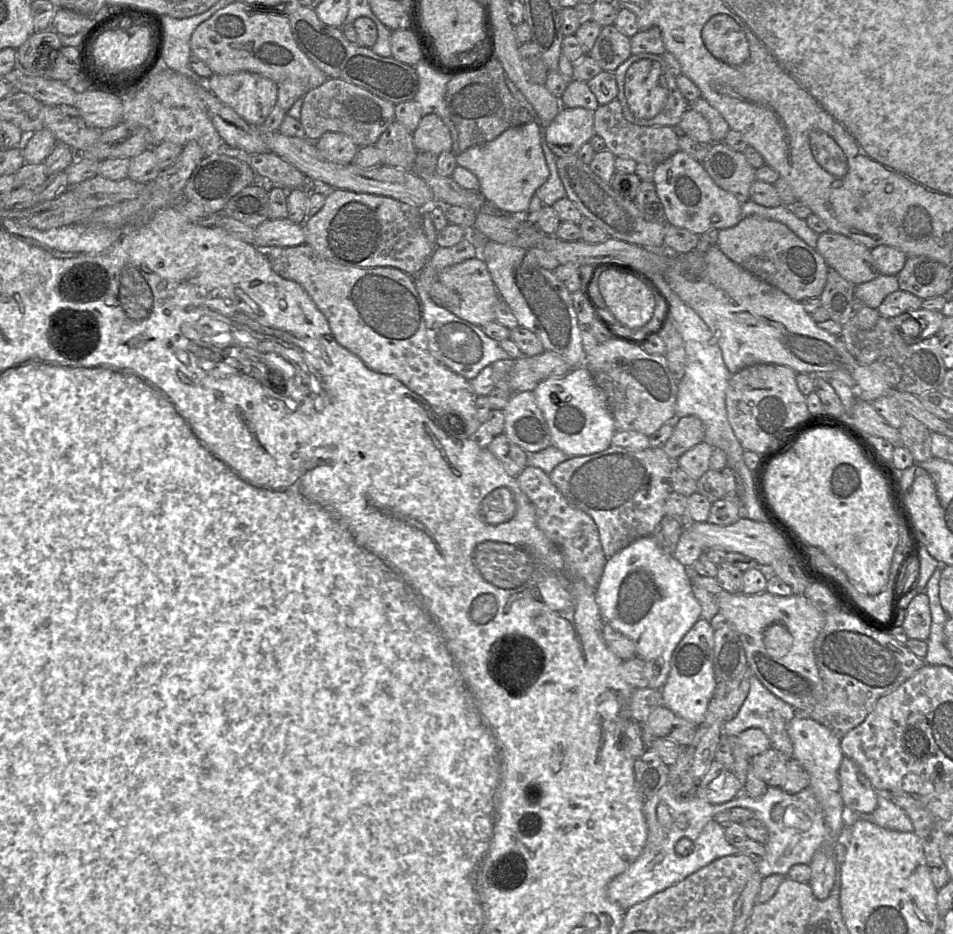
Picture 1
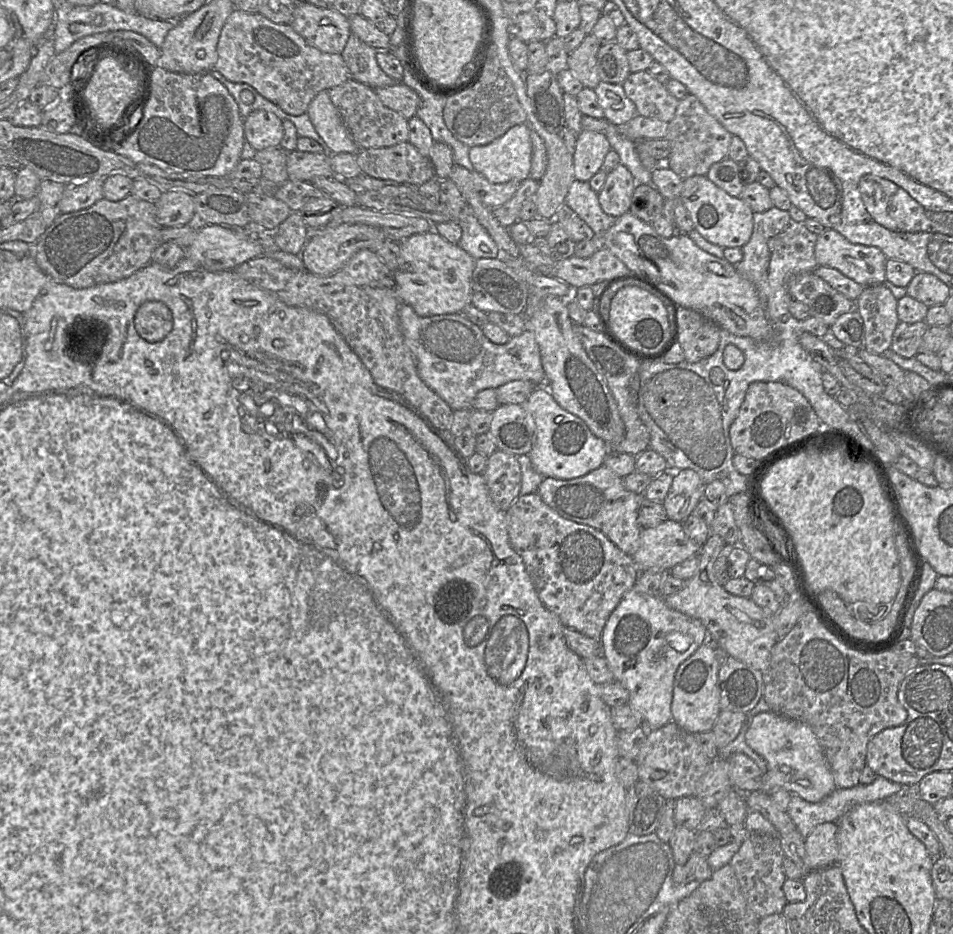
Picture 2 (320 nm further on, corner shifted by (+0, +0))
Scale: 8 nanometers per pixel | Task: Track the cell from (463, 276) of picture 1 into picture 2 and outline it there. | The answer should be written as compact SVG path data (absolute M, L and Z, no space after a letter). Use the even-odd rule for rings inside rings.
M434 229L414 234L399 242L400 256L398 268L393 272L395 292L402 304L411 306L420 316L434 316L461 313L471 303L472 274L475 260L457 244L452 244Z

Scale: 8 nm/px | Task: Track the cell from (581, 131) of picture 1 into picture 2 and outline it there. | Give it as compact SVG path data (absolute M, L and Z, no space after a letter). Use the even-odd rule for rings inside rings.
M582 130L577 135L573 153L574 177L588 181L602 168L611 146L603 132Z

